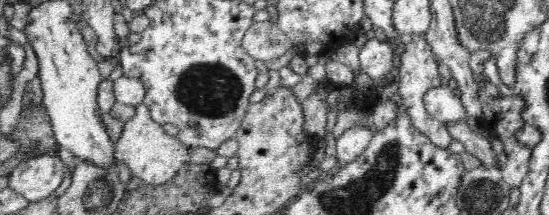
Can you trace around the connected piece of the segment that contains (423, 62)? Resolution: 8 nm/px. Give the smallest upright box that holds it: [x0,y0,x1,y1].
[392,33,452,149]

